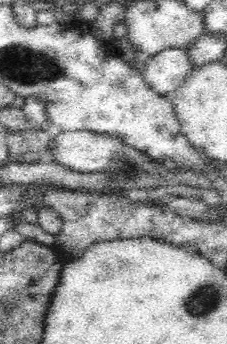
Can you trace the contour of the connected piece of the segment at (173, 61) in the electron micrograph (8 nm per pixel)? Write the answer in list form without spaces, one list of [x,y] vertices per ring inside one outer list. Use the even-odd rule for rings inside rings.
[[[172,48],[147,57],[141,70],[150,90],[170,97],[193,67],[187,50]]]

